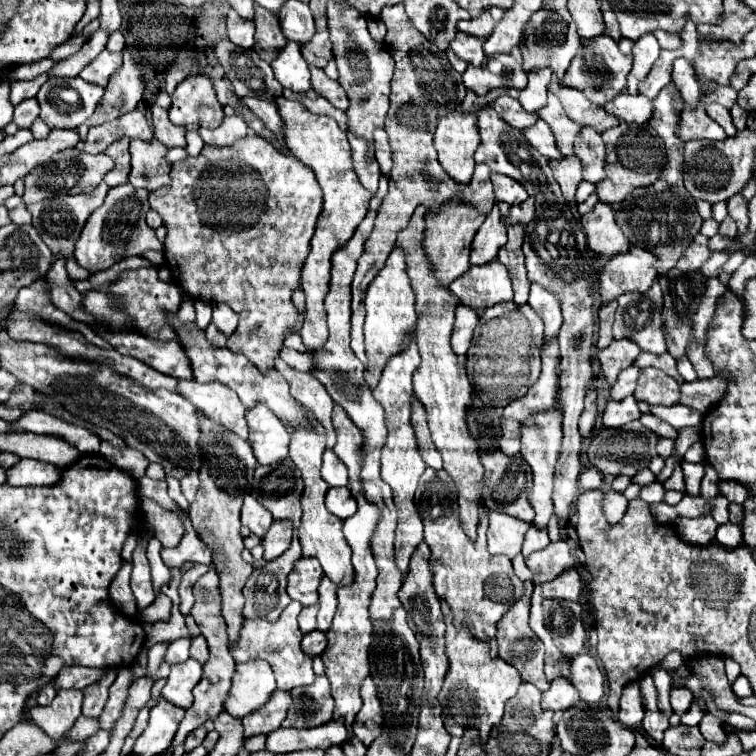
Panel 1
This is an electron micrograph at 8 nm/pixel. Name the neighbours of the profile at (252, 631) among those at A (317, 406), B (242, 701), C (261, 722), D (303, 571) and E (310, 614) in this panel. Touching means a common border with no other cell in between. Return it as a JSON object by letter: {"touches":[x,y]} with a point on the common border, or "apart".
{"A":"apart","B":{"touches":[266,662]},"C":{"touches":[283,690]},"D":{"touches":[297,601]},"E":{"touches":[297,622]}}

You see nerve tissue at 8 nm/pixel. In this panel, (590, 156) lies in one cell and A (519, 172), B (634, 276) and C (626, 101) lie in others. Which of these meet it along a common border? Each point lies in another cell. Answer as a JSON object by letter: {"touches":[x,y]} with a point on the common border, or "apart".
{"A":"apart","B":"apart","C":"apart"}

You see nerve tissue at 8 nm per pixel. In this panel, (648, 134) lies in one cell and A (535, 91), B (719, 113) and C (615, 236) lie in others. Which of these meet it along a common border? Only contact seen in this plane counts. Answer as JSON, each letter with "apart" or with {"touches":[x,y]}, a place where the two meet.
{"A":"apart","B":"apart","C":{"touches":[604,202]}}

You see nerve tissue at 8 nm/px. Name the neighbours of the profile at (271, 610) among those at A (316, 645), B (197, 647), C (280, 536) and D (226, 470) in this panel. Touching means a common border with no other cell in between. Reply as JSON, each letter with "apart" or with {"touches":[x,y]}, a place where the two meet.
{"A":"apart","B":"apart","C":{"touches":[284,551]},"D":{"touches":[244,596]}}

